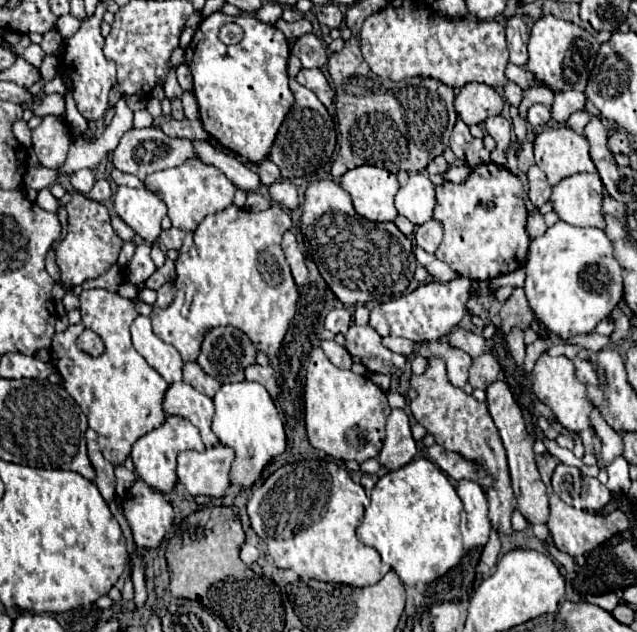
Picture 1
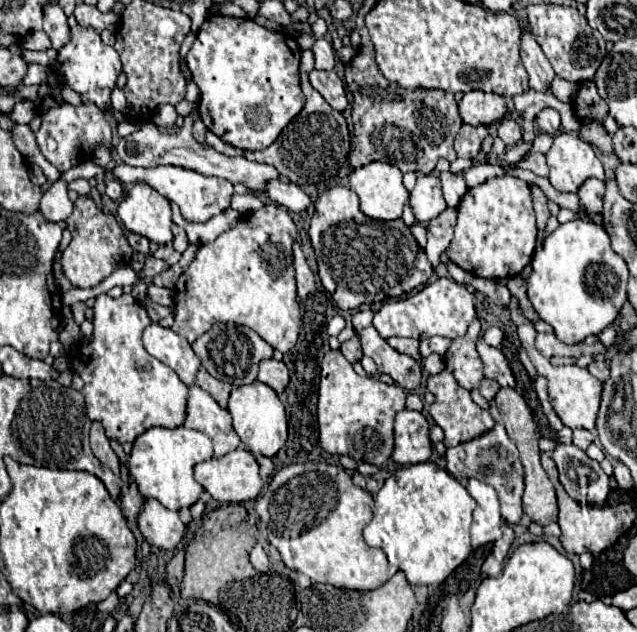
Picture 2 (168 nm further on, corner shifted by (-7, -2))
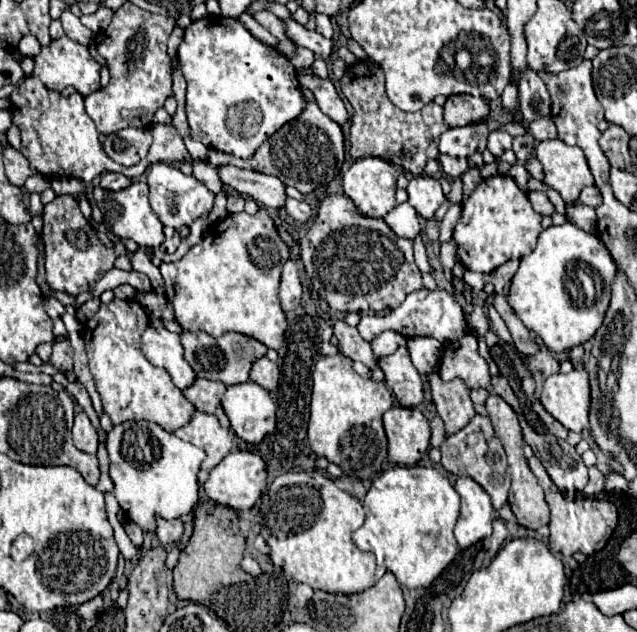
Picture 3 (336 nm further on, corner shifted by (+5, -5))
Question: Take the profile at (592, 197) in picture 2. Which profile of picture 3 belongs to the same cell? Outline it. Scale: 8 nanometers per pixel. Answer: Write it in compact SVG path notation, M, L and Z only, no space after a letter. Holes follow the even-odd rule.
M588 186L588 188L584 188L582 190L582 194L580 194L580 204L586 204L586 206L600 206L600 200L602 200L602 196L600 196L600 190L596 188L596 186Z

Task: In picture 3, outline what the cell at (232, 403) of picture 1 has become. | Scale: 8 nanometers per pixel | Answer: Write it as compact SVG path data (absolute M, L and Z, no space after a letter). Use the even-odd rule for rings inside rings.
M250 380L228 386L222 396L222 406L236 436L250 444L262 442L276 428L276 406L268 390Z

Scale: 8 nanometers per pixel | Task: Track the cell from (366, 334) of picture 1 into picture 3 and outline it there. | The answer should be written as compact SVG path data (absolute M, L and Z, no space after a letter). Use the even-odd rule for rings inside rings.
M400 346L392 356L380 358L380 368L386 374L386 386L394 390L400 406L416 408L424 400L424 384L410 362L410 352L406 346Z

